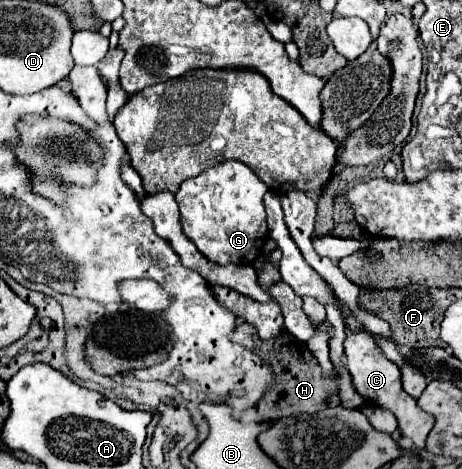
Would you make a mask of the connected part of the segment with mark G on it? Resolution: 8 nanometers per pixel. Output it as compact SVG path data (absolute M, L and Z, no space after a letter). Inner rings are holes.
M224 160L180 186L176 202L180 206L182 230L208 260L220 266L252 264L260 256L268 238L262 202L266 192L266 184L246 164Z

